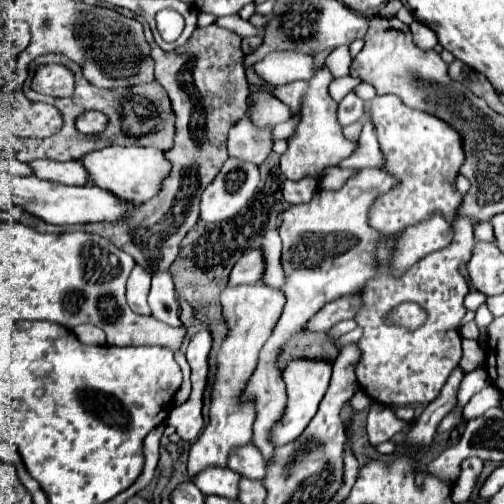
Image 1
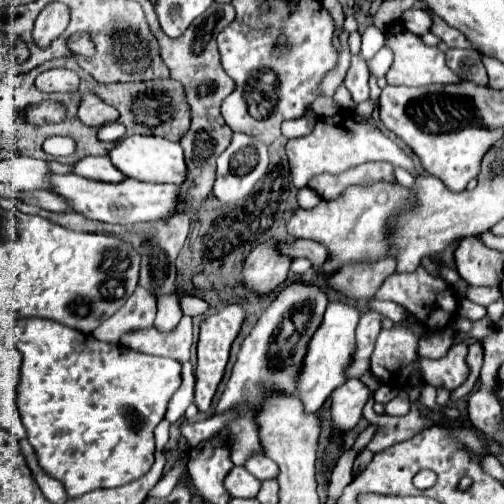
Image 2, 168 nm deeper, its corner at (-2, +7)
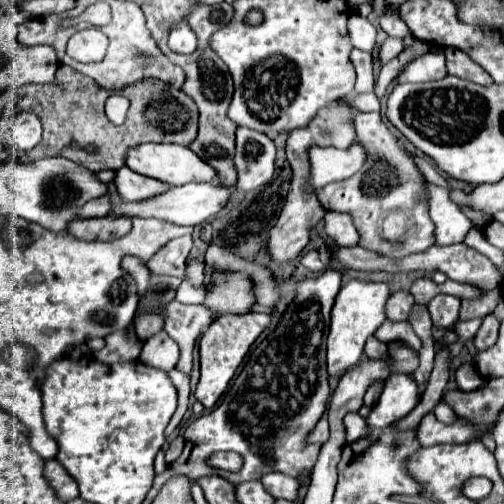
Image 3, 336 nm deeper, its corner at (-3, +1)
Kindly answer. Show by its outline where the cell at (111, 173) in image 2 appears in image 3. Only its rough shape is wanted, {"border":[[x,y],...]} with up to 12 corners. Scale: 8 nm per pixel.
{"border":[[126,166],[114,184],[124,202],[146,200],[170,188]]}

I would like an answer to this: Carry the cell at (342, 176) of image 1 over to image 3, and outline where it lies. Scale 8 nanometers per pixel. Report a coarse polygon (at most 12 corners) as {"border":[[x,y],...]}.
{"border":[[378,112],[354,114],[380,150],[316,190],[366,250],[400,260],[434,244],[424,176]]}

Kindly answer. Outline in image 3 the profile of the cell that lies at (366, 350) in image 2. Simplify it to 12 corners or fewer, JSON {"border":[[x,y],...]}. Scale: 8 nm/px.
{"border":[[394,292],[386,302],[386,318],[406,320],[414,298],[410,292]]}

